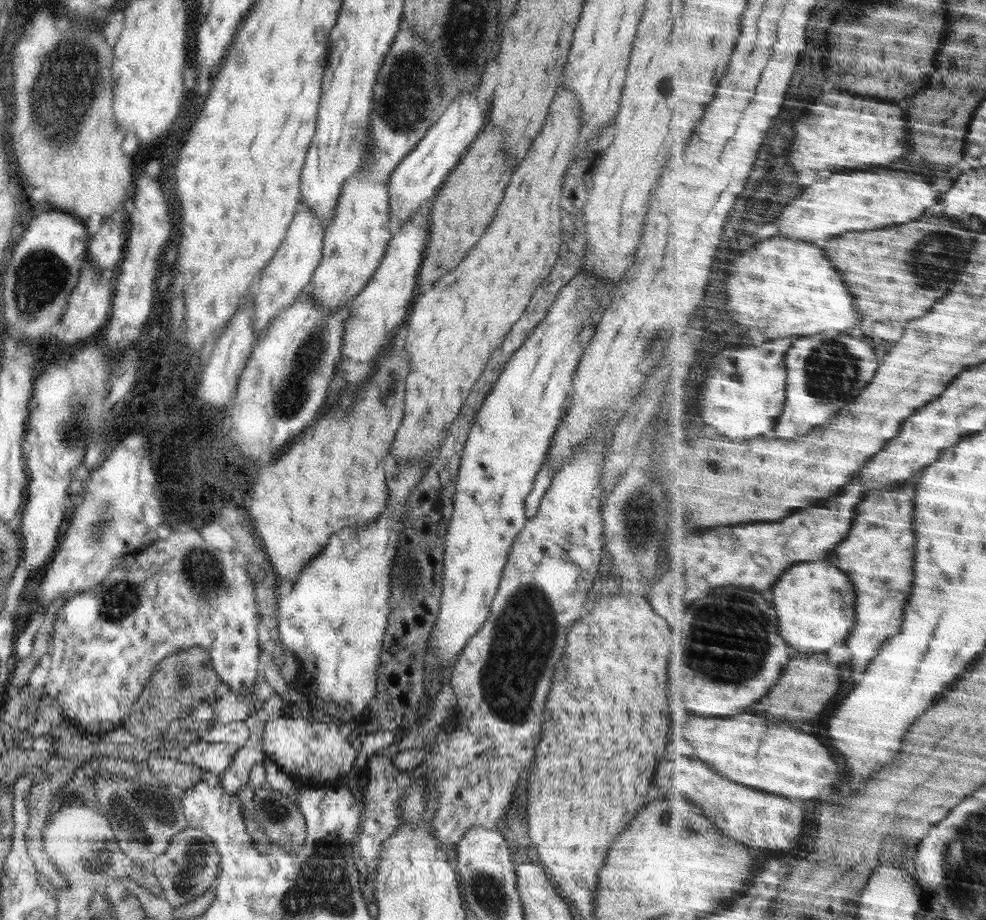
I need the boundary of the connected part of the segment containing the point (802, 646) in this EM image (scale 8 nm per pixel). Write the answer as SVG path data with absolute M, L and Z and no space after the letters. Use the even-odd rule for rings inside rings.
M828 560L801 562L789 568L776 584L774 606L778 611L778 619L782 622L782 636L786 638L786 642L790 642L790 646L794 646L794 654L824 653L832 646L844 645L858 624L857 590L854 581L845 570Z

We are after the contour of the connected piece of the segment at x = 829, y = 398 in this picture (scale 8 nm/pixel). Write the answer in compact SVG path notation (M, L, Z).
M840 334L834 340L822 336L802 336L795 341L788 358L789 390L785 413L775 428L776 438L800 438L816 430L818 426L829 424L832 418L850 406L866 386L874 380L880 370L880 360L876 350L848 334Z

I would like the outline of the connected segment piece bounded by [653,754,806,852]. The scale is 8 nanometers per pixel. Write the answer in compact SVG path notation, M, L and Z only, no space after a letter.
M664 754L664 758L660 760L658 768L654 773L653 784L655 791L653 796L662 796L669 798L687 798L694 804L697 804L705 815L714 823L718 828L732 838L738 838L740 842L754 846L754 848L770 848L772 850L779 849L789 852L791 848L796 846L796 842L802 838L804 834L804 824L806 824L806 814L804 814L803 800L788 800L784 796L778 794L764 794L758 792L750 786L732 782L720 774L716 774L712 767L702 760L694 760L688 756L676 756L676 754Z

